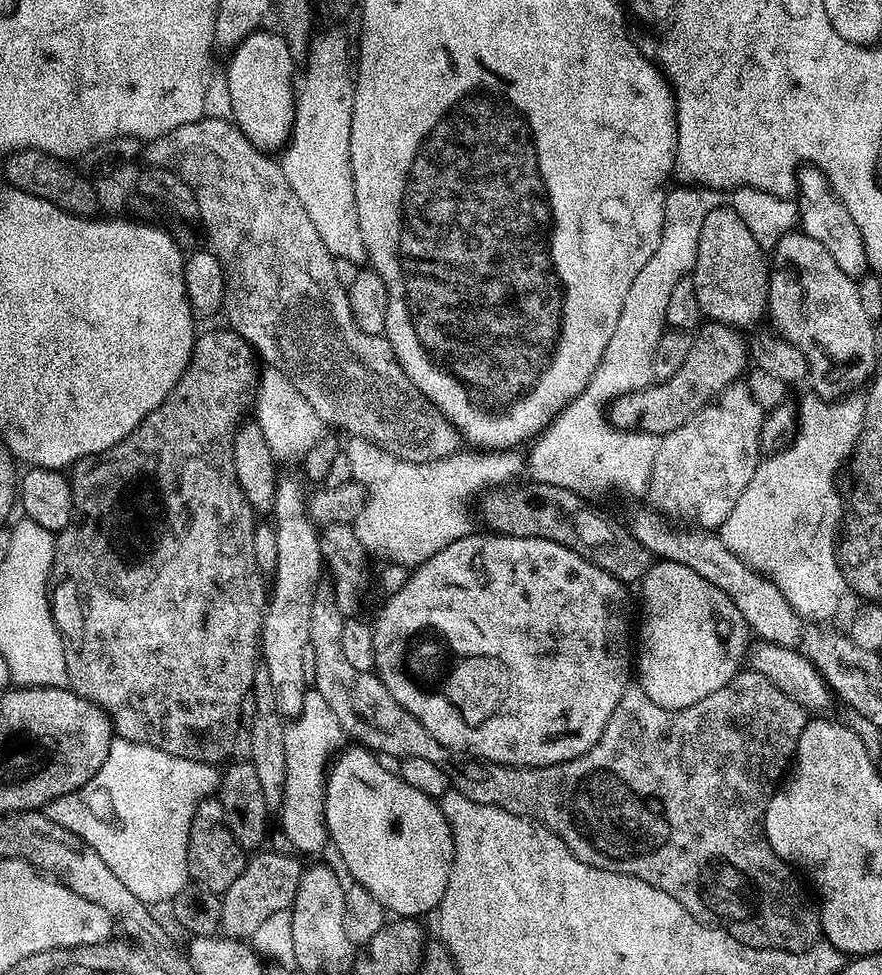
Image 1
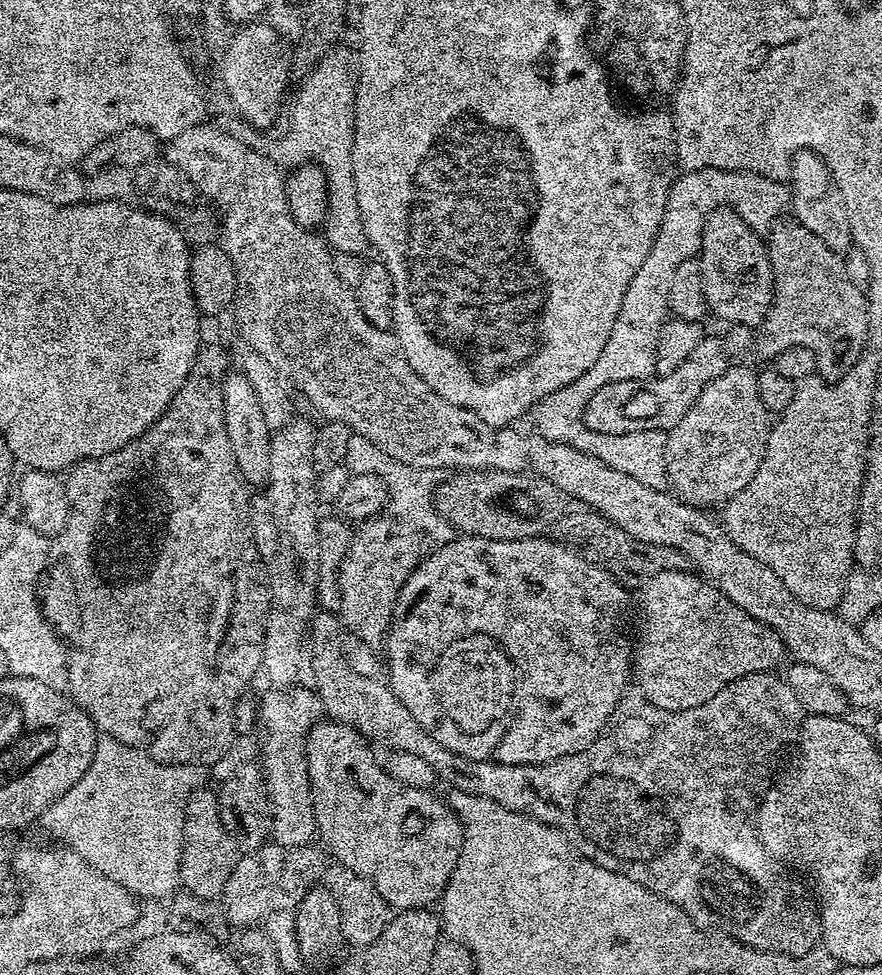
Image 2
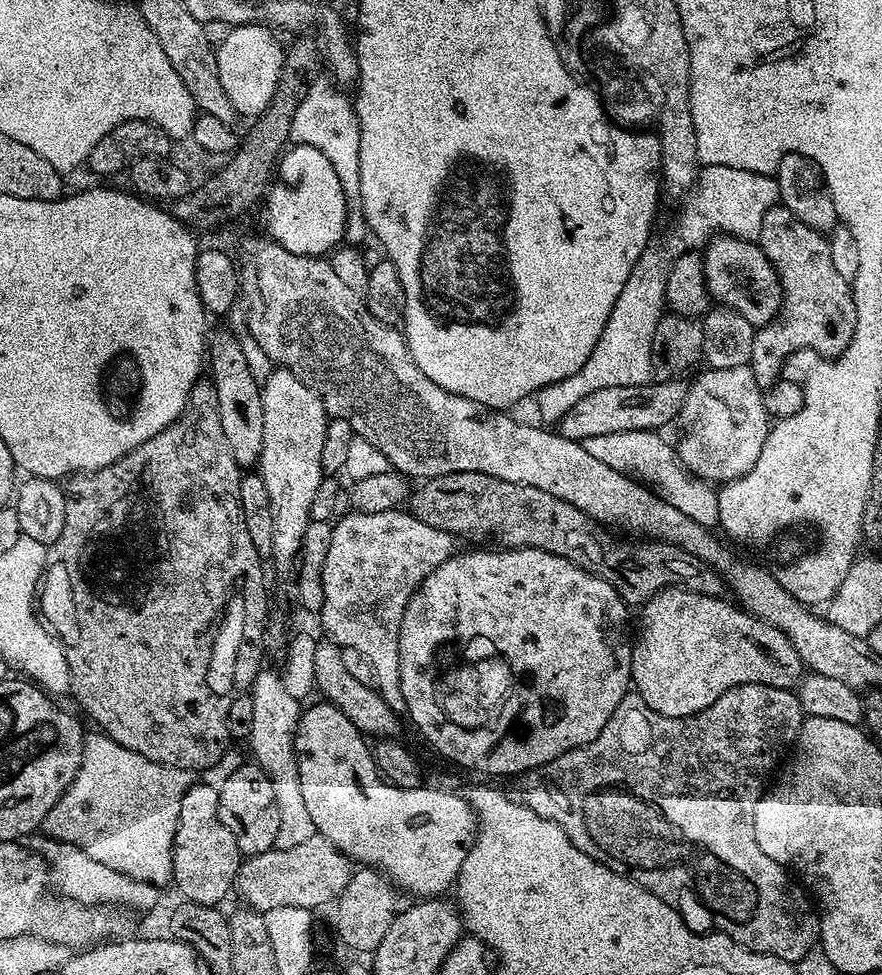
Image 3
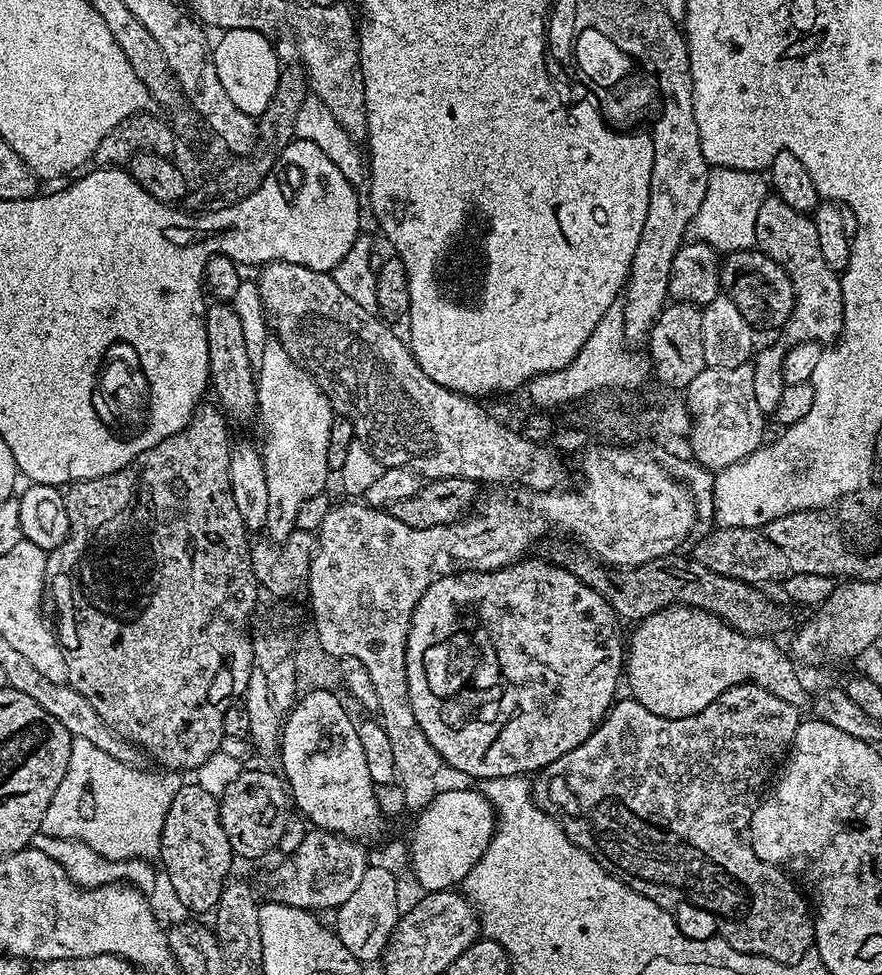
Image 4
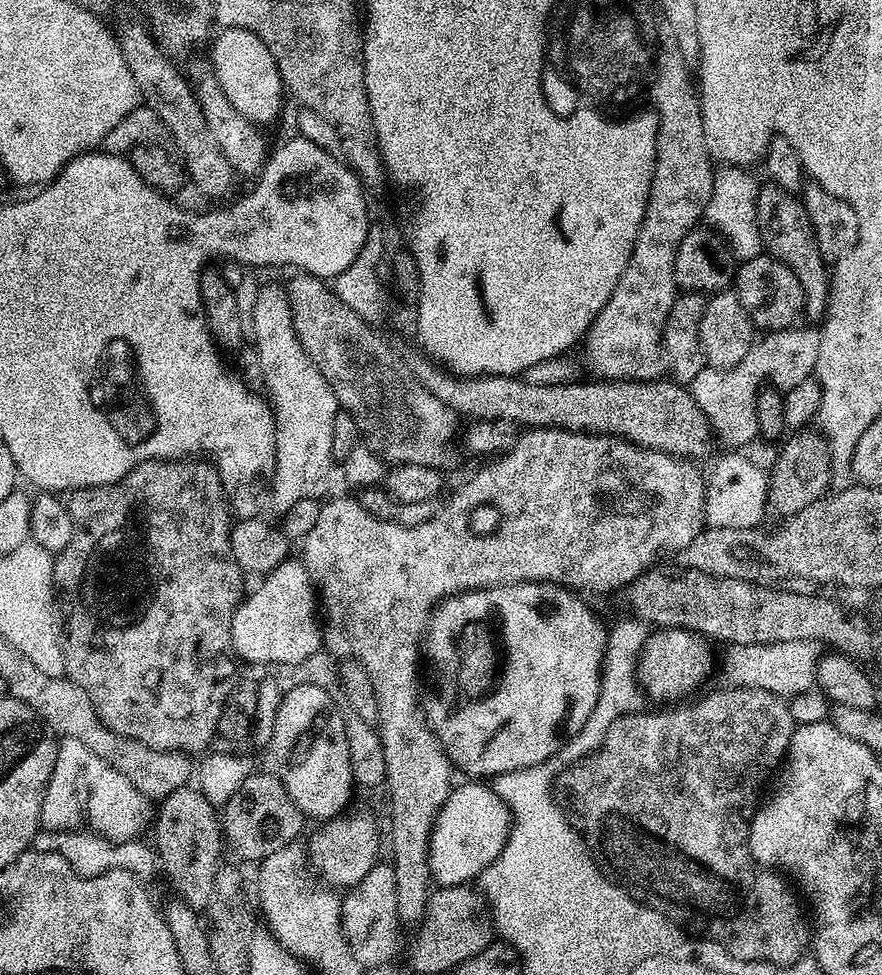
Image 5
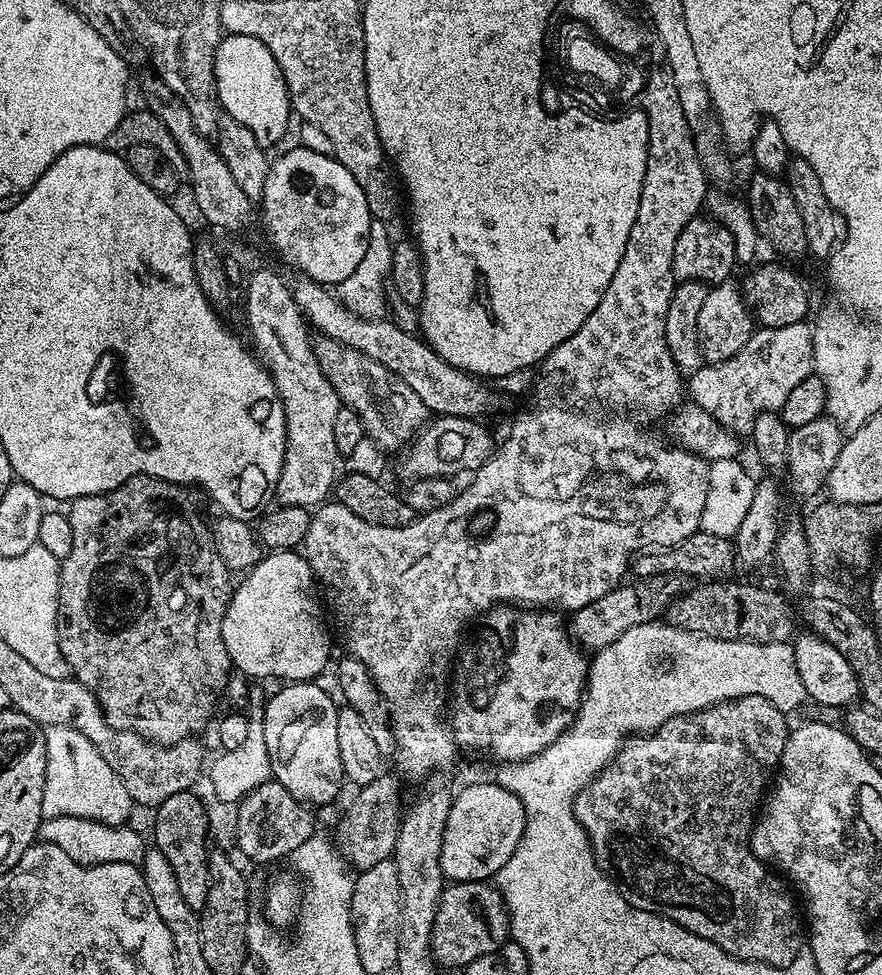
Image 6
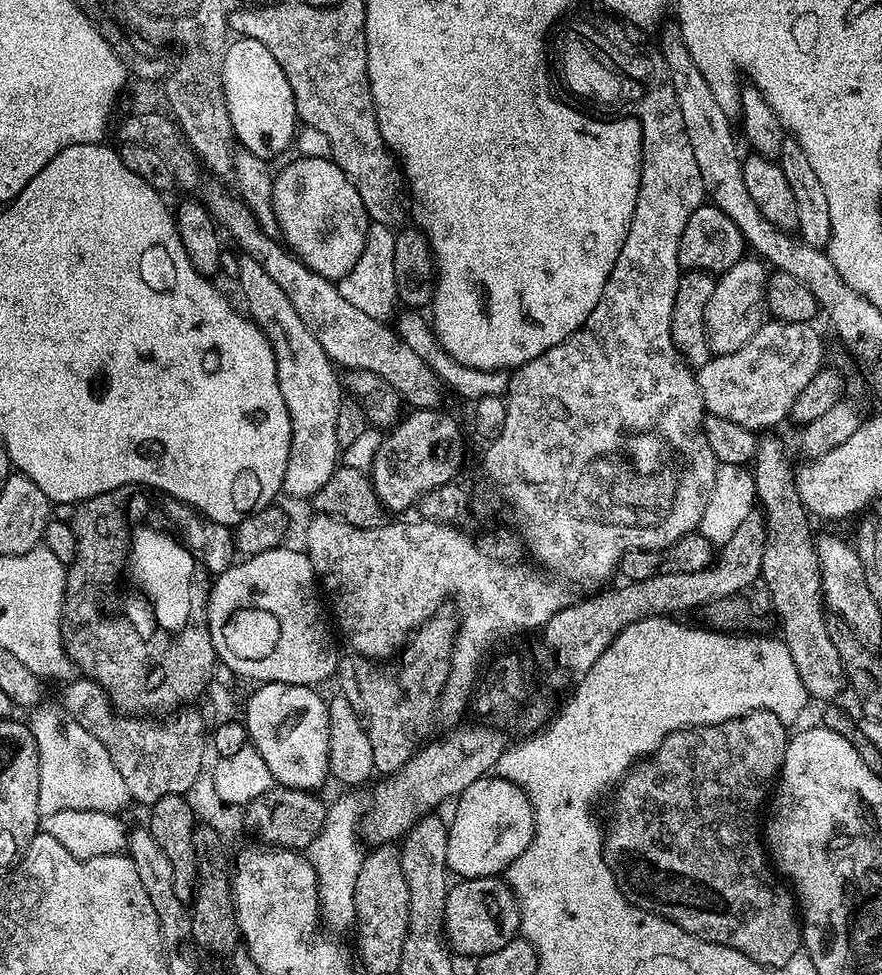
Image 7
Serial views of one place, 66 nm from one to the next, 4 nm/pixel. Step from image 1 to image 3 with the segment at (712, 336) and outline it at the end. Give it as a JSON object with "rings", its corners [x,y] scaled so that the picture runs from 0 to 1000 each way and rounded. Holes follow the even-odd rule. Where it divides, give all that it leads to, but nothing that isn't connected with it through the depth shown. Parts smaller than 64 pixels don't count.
{"rings":[[[771,388],[724,394],[721,398],[687,396],[686,399],[667,404],[664,408],[655,408],[655,412],[651,412],[651,416],[646,416],[646,421],[634,428],[633,442],[644,451],[661,453],[702,443],[753,441],[761,431],[765,432],[770,428],[779,403],[777,391]]]}

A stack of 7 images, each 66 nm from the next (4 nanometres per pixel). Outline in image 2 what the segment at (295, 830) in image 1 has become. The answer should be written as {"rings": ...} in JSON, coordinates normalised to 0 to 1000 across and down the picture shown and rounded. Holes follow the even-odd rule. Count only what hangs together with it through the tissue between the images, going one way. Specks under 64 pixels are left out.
{"rings":[[[340,705],[322,709],[304,708],[295,722],[299,756],[295,759],[294,778],[297,781],[299,804],[304,807],[304,825],[308,828],[307,861],[330,870],[348,870],[361,857],[354,830],[354,806],[349,803],[349,775],[345,765],[349,762],[349,750],[364,737],[365,727],[355,707]]]}

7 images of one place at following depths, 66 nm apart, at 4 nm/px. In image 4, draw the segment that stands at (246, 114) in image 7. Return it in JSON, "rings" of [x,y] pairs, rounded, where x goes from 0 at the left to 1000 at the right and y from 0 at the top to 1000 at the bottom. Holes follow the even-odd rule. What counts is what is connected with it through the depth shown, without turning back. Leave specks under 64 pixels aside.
{"rings":[[[261,31],[251,38],[249,42],[244,42],[241,59],[252,89],[270,112],[293,121],[297,113],[306,109],[306,101],[315,88],[320,63],[314,59],[308,44],[288,31]]]}

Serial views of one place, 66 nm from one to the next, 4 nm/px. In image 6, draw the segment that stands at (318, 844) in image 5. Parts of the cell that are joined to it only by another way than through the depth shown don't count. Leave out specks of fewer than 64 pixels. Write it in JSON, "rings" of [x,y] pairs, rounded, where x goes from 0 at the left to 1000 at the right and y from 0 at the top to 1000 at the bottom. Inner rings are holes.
{"rings":[[[441,794],[431,795],[427,800],[412,805],[381,845],[380,865],[383,873],[400,891],[412,892],[427,884],[441,881],[449,871],[450,851],[454,849],[456,824],[454,825],[455,801]]]}

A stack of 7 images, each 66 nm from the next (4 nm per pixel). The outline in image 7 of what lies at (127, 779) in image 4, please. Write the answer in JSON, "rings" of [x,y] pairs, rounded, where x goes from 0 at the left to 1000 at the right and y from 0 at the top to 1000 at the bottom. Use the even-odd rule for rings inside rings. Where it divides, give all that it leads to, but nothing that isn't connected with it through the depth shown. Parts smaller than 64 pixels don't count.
{"rings":[[[42,725],[34,737],[39,761],[43,765],[45,836],[66,835],[66,831],[139,834],[139,829],[147,825],[147,817],[138,794],[129,790],[129,782],[125,782],[125,773],[120,773],[120,765],[116,765],[116,761],[111,761],[111,757],[99,751],[84,735],[50,725]]]}

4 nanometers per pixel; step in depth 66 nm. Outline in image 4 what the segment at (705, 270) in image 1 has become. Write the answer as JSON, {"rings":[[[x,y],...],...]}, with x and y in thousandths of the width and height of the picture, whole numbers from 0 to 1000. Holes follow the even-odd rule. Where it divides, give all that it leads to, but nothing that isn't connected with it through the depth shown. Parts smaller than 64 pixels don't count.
{"rings":[[[861,256],[824,259],[816,272],[816,293],[820,303],[830,308],[838,321],[855,338],[888,337],[900,318],[902,303],[891,277]]]}

